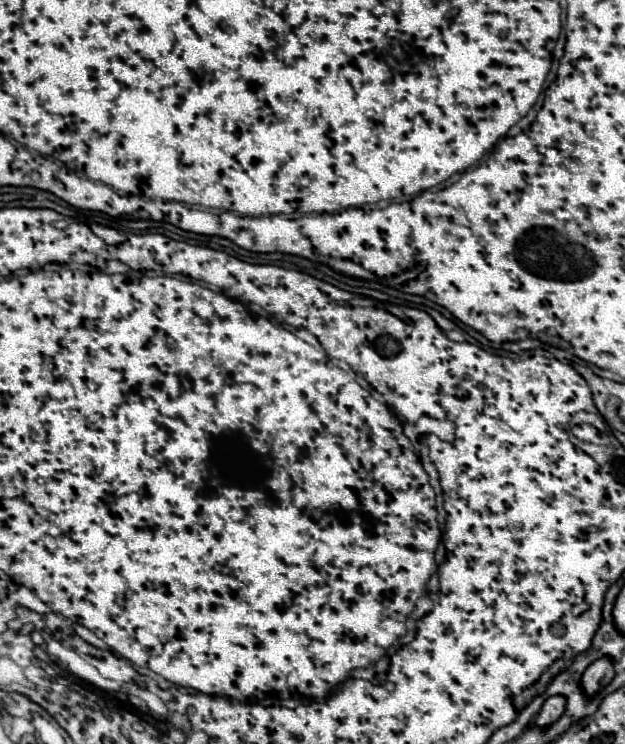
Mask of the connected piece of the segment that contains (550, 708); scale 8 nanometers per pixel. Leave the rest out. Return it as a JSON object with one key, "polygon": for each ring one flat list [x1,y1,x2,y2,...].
{"polygon":[[552,696,552,698,548,698,548,700,544,702,544,706,542,706,542,710,538,712,536,726,538,726,538,728,546,728,546,726,554,724,554,722,562,716,564,704,566,704,566,700,564,700,562,696]]}

